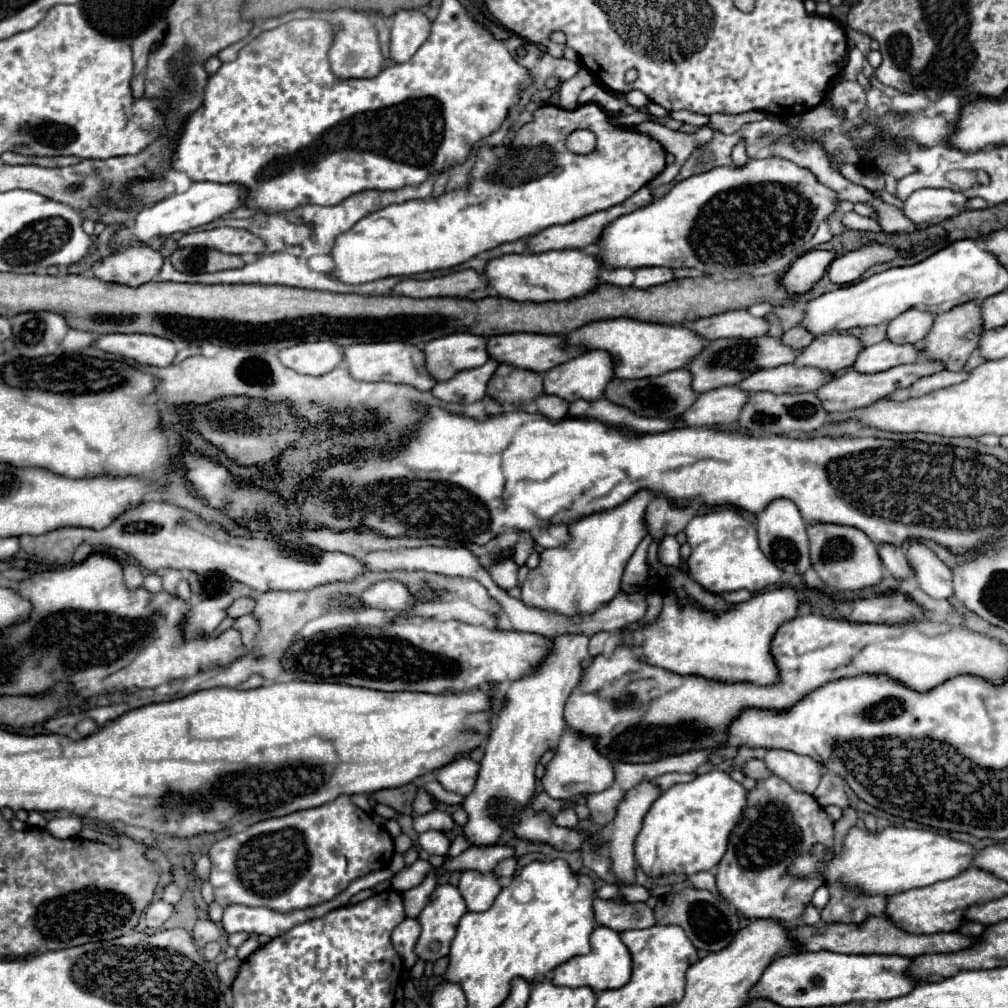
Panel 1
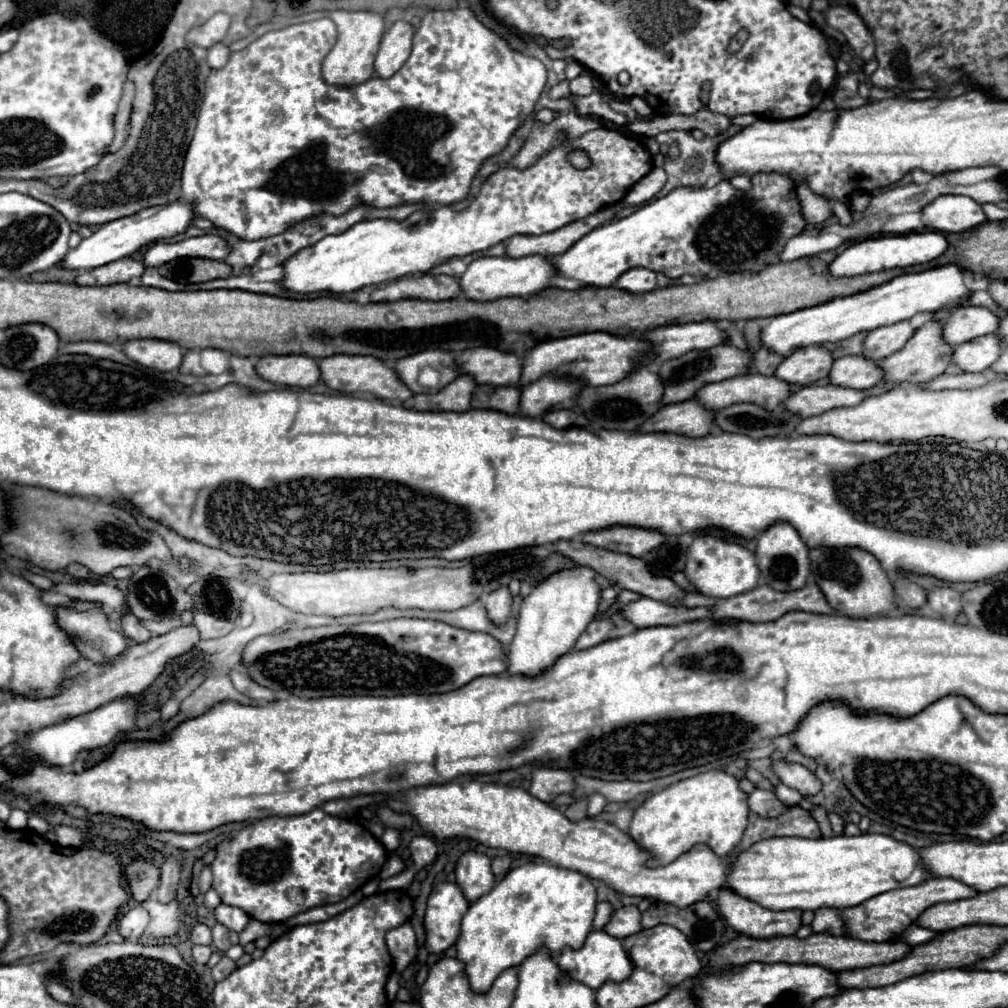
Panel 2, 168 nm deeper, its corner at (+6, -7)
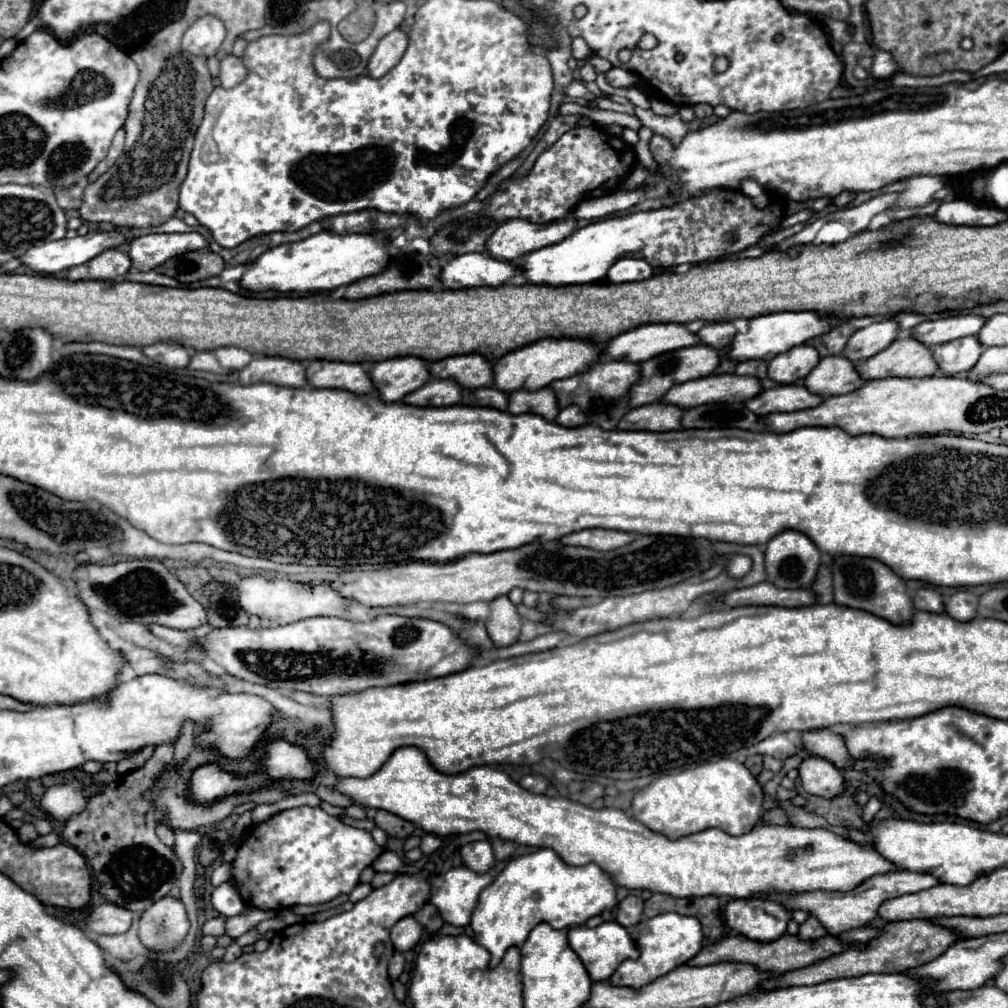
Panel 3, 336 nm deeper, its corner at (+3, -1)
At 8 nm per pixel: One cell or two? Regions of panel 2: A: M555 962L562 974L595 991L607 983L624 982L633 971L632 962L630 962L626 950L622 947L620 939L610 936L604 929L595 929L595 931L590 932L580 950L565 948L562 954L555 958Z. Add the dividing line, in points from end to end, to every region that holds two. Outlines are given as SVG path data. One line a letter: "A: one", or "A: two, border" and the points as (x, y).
A: one

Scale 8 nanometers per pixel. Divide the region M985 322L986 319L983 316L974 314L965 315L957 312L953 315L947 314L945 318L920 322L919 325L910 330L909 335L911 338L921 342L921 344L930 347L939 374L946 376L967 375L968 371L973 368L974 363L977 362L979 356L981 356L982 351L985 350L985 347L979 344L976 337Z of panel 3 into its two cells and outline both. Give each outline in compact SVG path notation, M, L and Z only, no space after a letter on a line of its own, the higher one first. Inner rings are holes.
M957 312L953 315L947 314L945 318L920 322L910 330L909 335L927 347L938 346L965 336L977 335L985 322L983 316Z
M974 335L938 344L930 349L939 374L961 376L967 375L968 371L973 368L985 347L979 344L976 335Z

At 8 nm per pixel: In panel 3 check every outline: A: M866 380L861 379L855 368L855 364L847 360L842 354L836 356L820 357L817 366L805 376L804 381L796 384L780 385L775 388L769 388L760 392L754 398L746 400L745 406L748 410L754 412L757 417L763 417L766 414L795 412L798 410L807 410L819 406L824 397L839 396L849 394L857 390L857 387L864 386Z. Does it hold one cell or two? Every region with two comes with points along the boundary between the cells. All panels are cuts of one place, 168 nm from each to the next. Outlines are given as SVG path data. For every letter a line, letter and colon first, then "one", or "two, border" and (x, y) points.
A: two, border (800, 382), (812, 393), (823, 397)

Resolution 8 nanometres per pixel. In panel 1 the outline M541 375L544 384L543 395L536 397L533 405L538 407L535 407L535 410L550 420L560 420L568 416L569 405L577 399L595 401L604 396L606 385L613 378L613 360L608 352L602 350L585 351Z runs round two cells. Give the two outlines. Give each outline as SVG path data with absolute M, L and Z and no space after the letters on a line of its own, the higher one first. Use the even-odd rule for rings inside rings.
M602 350L585 351L582 355L556 365L541 375L544 384L543 394L555 395L555 397L560 397L570 403L577 399L595 401L604 396L606 385L613 378L613 360L608 352Z
M543 394L536 397L533 405L538 405L538 407L535 407L535 410L548 417L548 419L560 420L568 416L570 404L570 402L560 397L555 397L555 395Z

